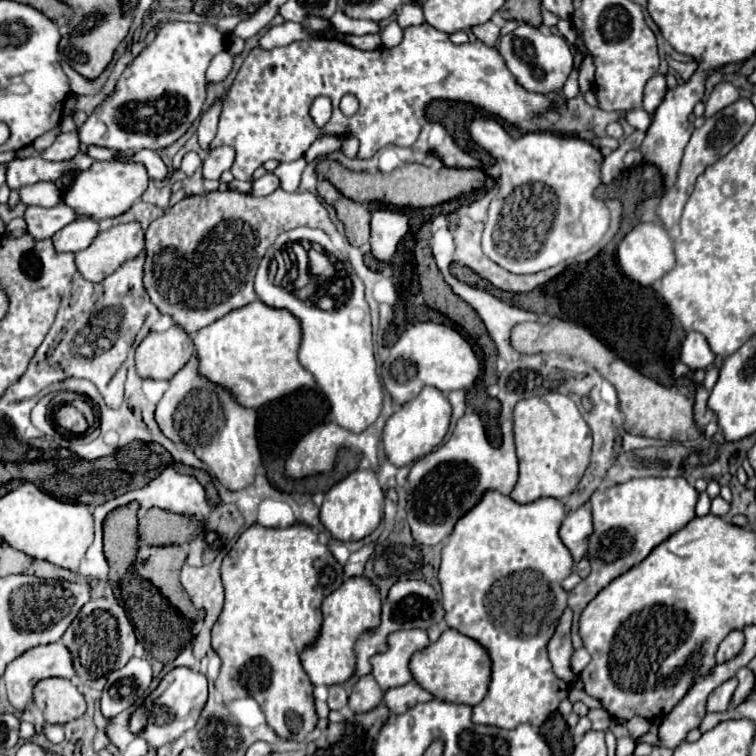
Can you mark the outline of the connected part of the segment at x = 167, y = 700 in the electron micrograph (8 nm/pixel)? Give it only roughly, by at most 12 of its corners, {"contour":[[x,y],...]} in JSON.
{"contour":[[173,668],[131,714],[151,748],[195,726],[207,678]]}

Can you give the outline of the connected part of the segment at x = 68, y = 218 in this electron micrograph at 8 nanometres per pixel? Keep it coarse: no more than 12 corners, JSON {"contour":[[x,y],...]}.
{"contour":[[65,204],[27,206],[23,218],[35,240],[51,238],[77,216]]}

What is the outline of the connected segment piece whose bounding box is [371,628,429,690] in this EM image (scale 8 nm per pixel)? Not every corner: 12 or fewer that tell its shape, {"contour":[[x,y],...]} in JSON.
{"contour":[[421,628],[387,636],[387,650],[371,656],[381,690],[413,680],[409,660],[429,644]]}

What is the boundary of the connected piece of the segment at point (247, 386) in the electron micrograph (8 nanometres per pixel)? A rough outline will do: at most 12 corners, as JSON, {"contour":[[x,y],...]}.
{"contour":[[259,300],[193,336],[199,374],[261,408],[315,378]]}

